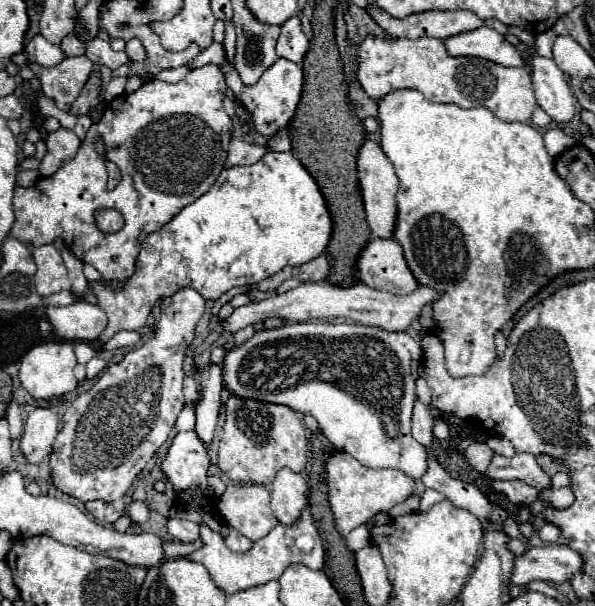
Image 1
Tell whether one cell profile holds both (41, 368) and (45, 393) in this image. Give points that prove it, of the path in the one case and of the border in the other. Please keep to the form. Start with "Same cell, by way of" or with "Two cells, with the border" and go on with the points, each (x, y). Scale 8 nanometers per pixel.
Same cell, by way of (41, 381)

